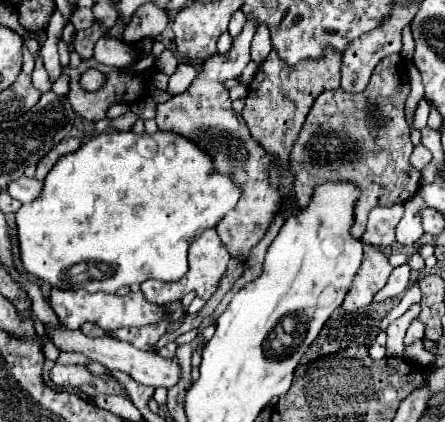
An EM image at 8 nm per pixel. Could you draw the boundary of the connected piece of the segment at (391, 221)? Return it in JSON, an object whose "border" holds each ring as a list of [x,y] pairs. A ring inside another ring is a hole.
{"border":[[[400,204],[390,208],[384,208],[384,206],[374,208],[368,216],[368,226],[362,236],[362,242],[370,246],[392,246],[392,242],[396,240],[394,232],[402,214],[404,214],[404,208]]]}

